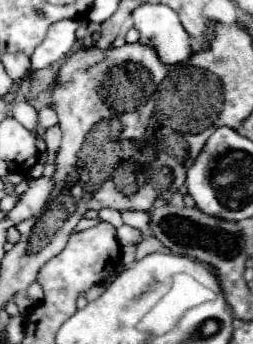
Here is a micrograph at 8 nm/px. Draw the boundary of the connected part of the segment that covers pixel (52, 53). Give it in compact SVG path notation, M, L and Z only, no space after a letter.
M59 20L49 26L49 32L43 44L31 56L31 72L43 70L53 62L61 60L75 44L75 30L79 28L79 20Z

